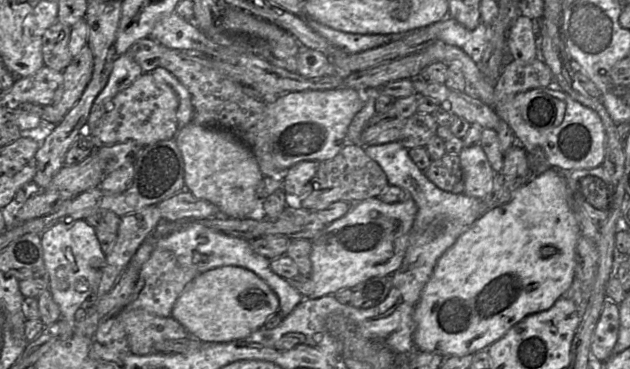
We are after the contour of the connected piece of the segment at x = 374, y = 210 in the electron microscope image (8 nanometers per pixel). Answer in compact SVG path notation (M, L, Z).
M370 198L352 204L343 217L326 225L321 234L312 240L310 279L313 283L313 291L308 298L333 295L343 289L352 289L367 279L392 275L400 267L408 248L417 212L418 207L412 198L392 204L385 203L379 198Z

